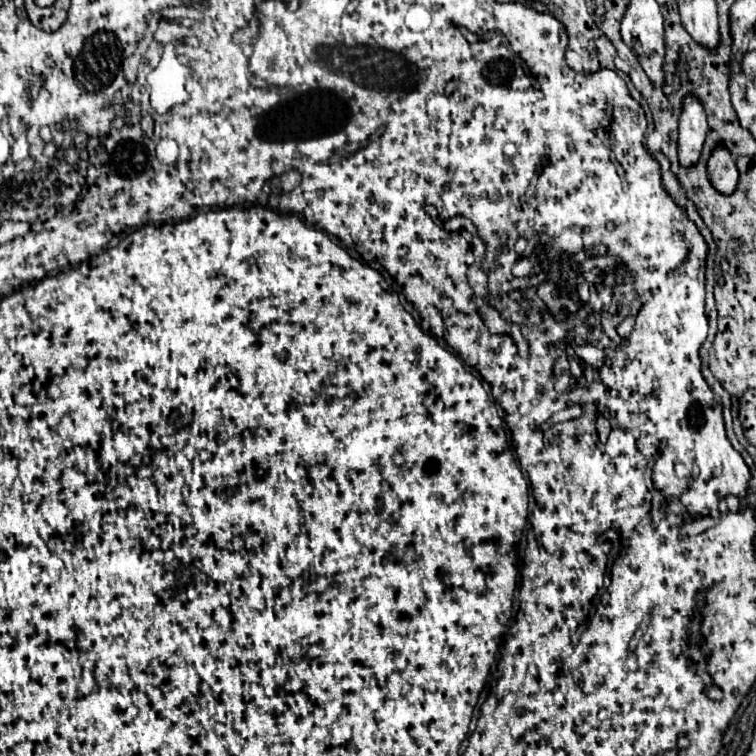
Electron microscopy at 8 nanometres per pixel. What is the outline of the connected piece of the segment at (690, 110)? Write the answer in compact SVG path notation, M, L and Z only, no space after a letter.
M685 97L683 113L679 119L679 163L681 167L693 167L701 157L701 147L707 135L707 117L701 103L695 97Z

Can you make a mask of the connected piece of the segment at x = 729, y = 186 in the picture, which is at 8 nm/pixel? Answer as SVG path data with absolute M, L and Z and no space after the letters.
M717 147L707 161L707 175L711 185L721 191L723 195L731 195L739 183L739 171L735 159L725 147Z

